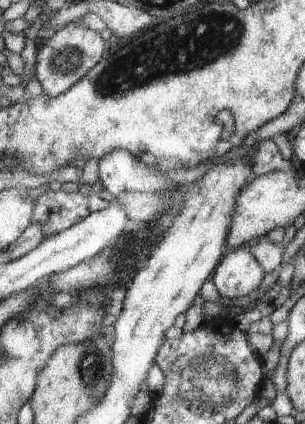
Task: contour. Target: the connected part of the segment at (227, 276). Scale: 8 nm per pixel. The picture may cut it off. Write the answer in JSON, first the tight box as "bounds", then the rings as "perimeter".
{"bounds":[210,246,265,299],"perimeter":[[[242,246],[226,253],[210,281],[216,284],[222,296],[238,299],[256,291],[265,273],[263,264],[252,255],[251,248]]]}

